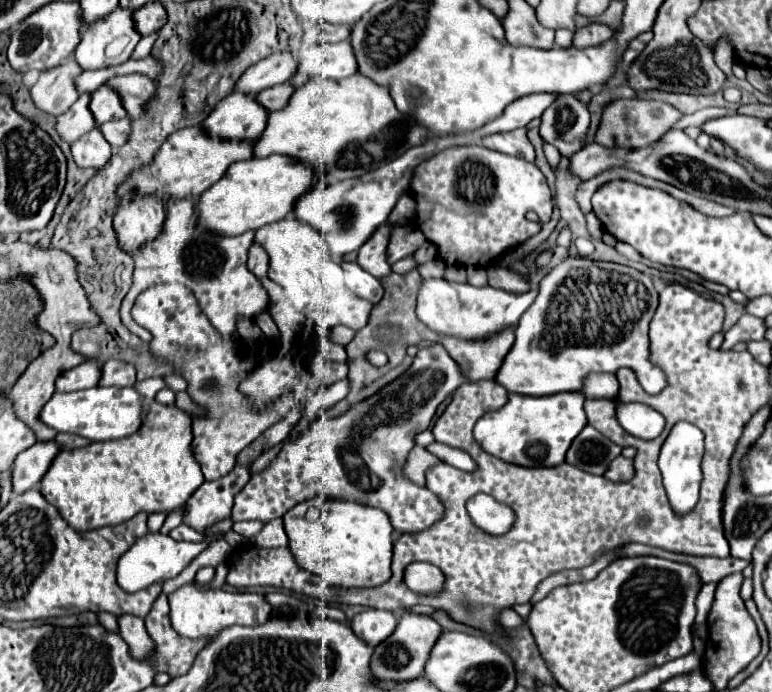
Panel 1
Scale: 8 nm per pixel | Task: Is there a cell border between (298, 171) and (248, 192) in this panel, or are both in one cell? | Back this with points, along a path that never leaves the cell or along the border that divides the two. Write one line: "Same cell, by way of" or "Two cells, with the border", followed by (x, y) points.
Same cell, by way of (284, 194)

